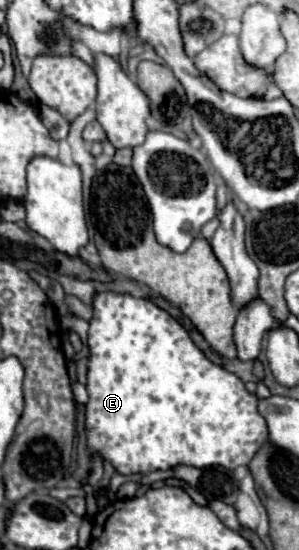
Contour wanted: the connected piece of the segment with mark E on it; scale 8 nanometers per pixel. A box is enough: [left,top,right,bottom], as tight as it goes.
[86,293,268,475]

